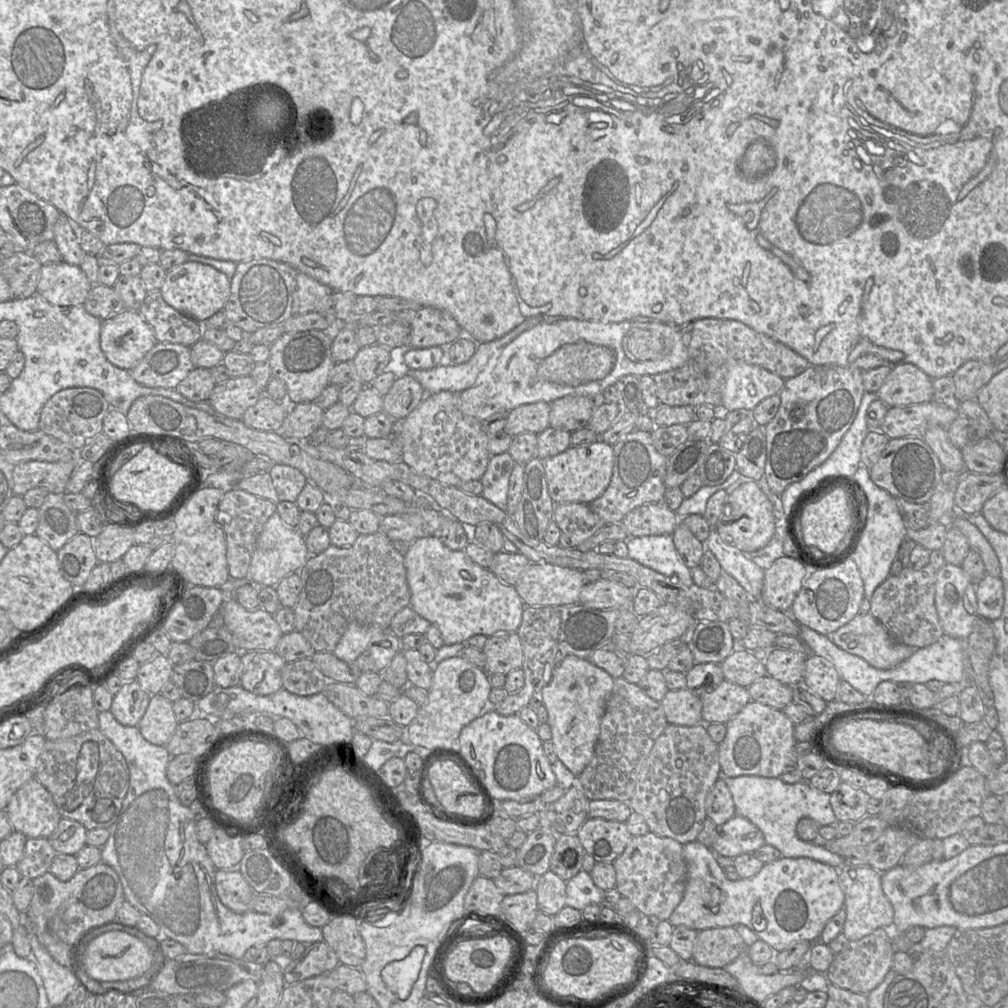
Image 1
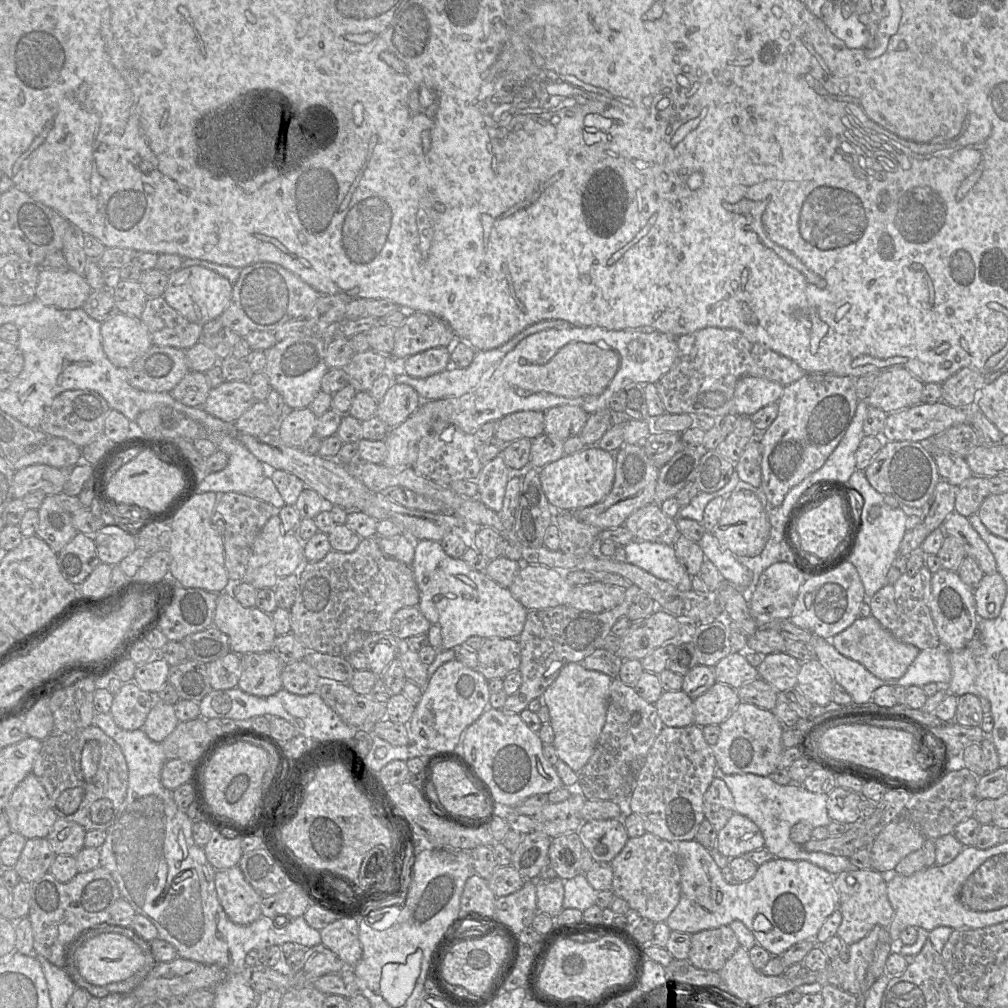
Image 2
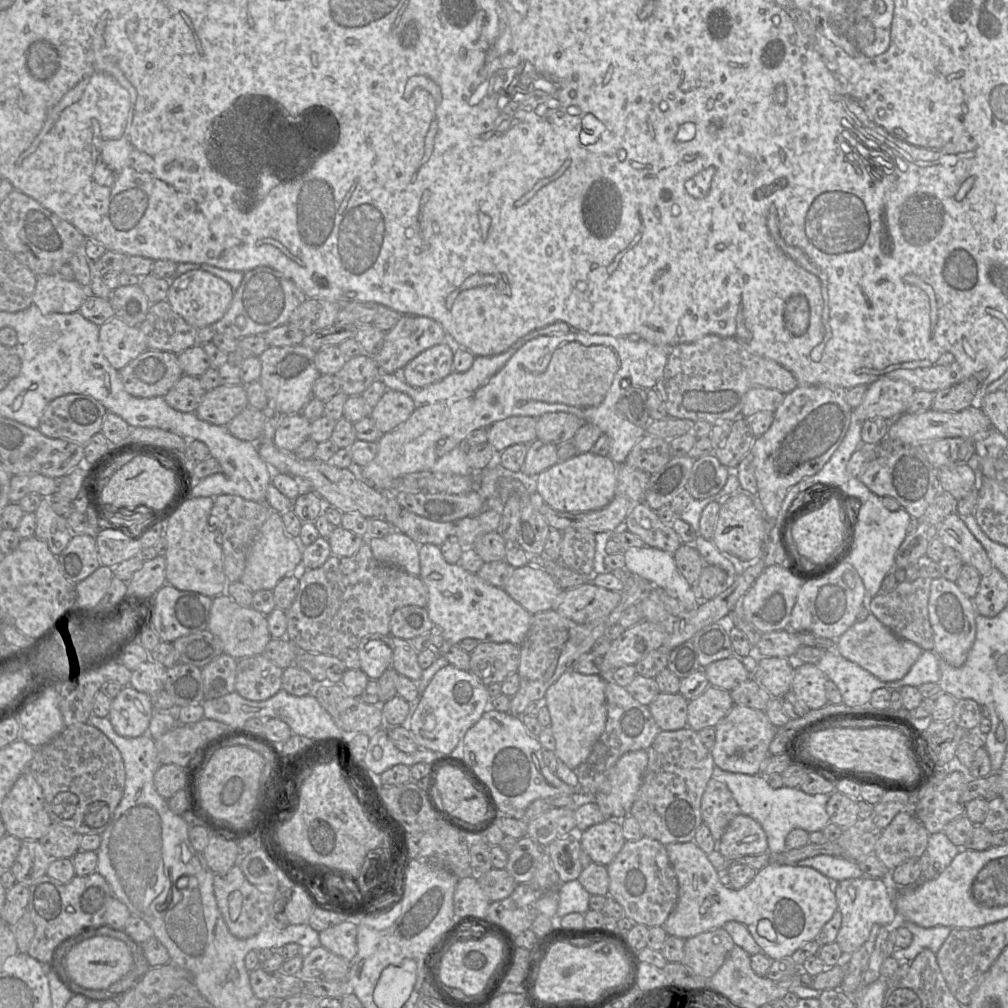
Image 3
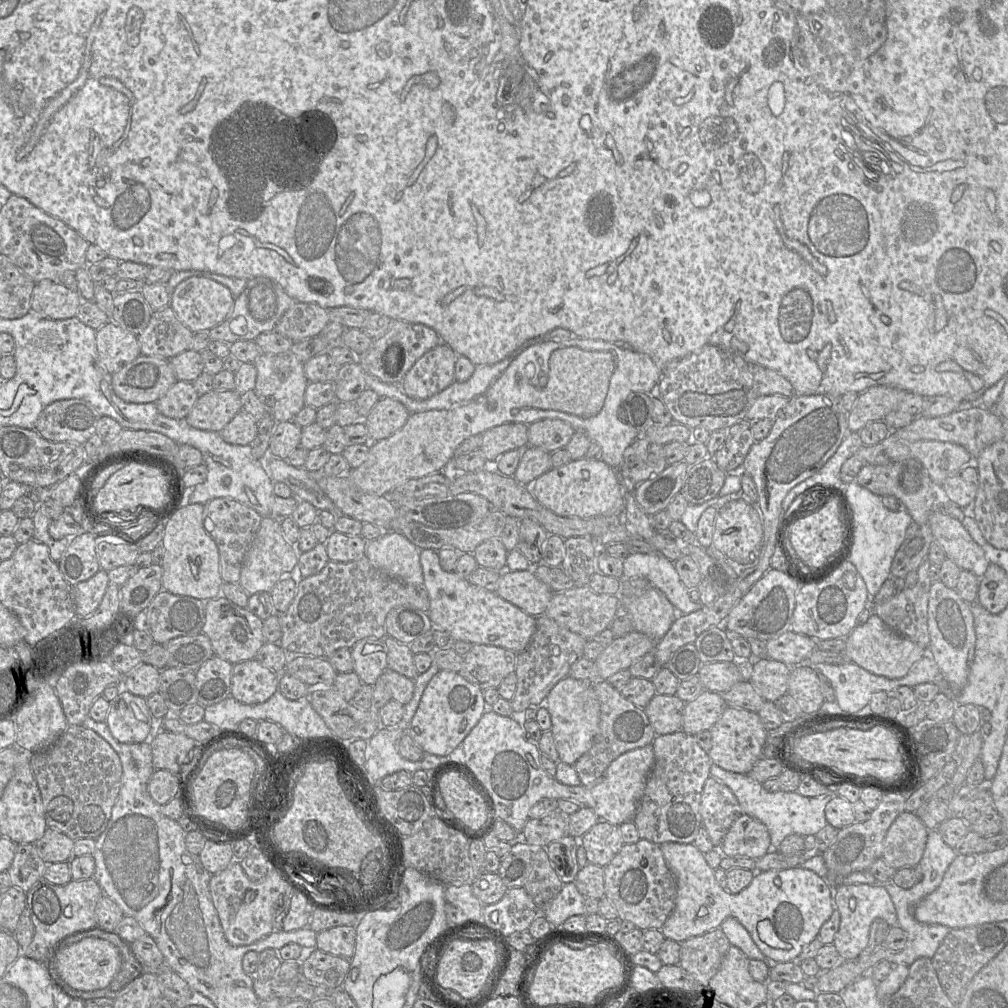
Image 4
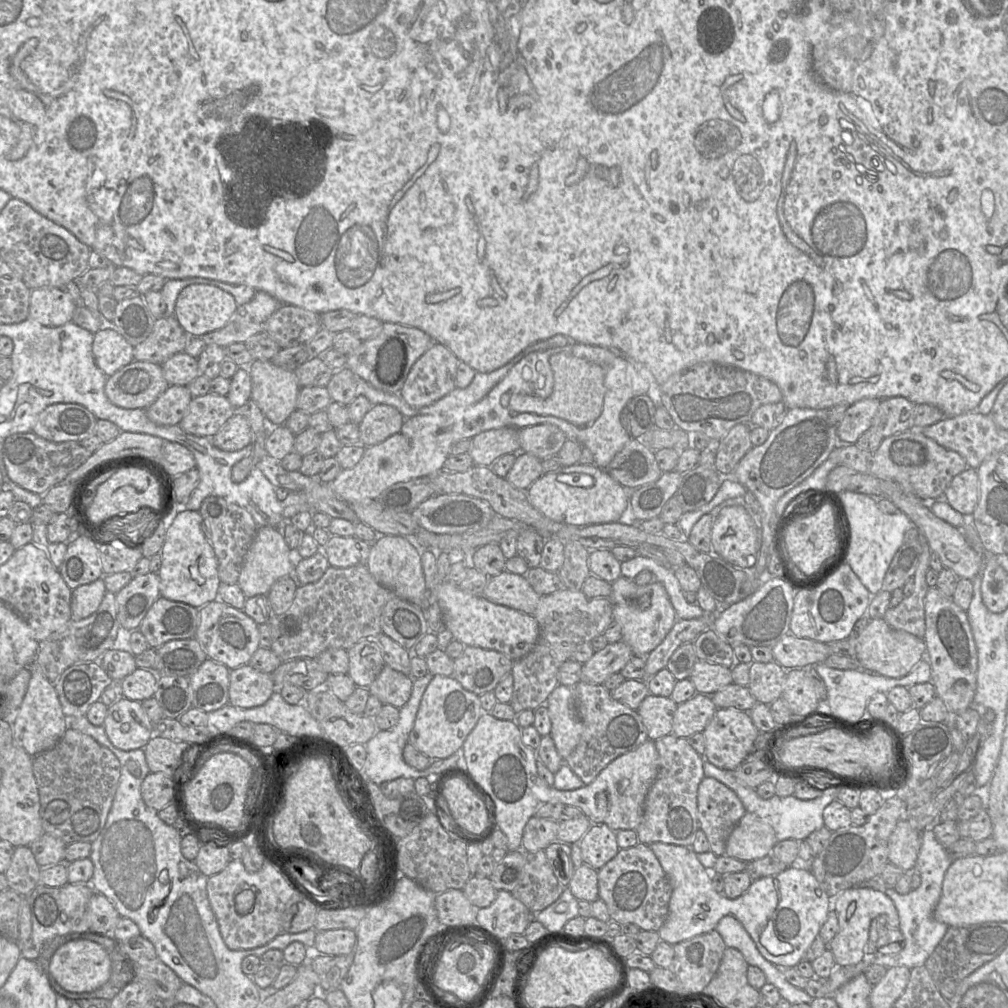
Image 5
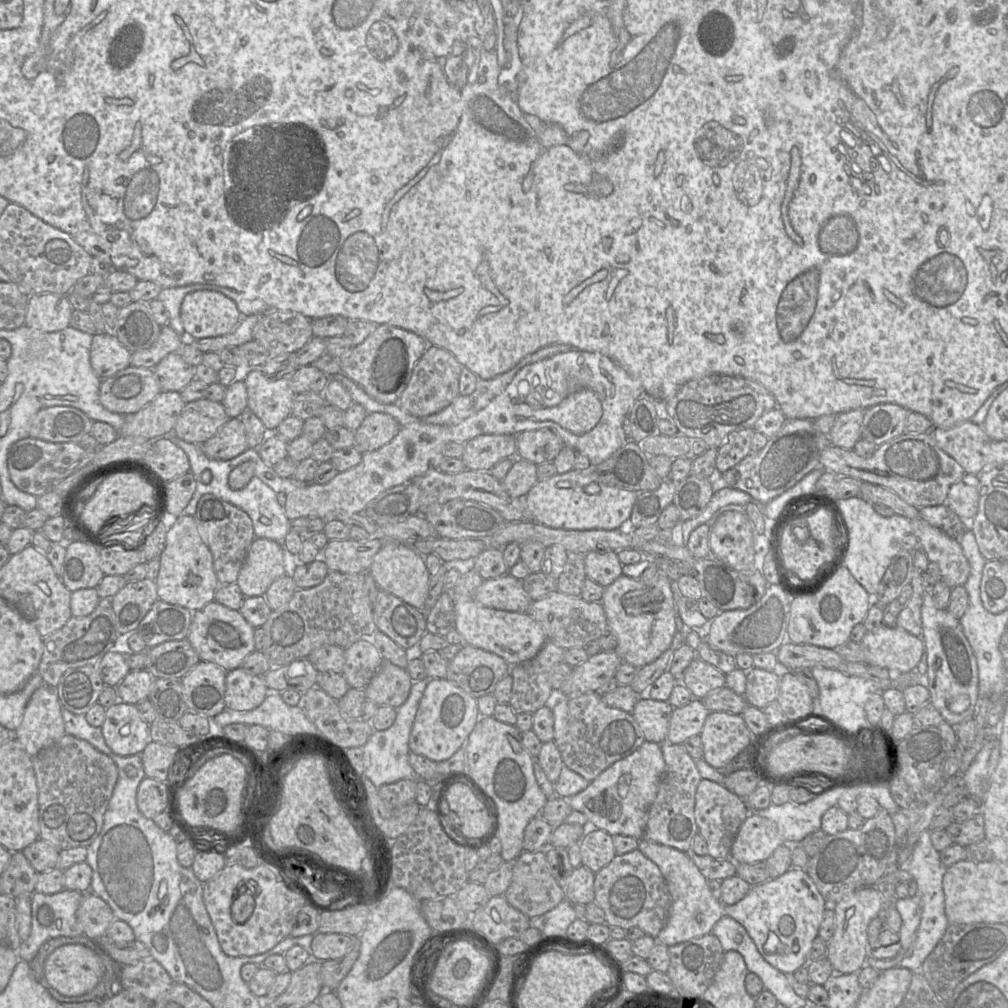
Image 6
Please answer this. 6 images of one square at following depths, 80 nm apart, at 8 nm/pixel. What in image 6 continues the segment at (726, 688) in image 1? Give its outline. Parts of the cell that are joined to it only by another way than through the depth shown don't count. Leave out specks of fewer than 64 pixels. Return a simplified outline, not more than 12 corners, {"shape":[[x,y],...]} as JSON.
{"shape":[[692,698],[674,708],[667,741],[700,735],[710,711]]}

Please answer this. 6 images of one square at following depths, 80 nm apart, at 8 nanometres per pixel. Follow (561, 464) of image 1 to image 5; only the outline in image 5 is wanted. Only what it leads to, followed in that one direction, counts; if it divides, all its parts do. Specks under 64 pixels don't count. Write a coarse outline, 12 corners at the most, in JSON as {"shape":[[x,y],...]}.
{"shape":[[595,464],[561,466],[527,489],[567,525],[618,522],[630,490]]}

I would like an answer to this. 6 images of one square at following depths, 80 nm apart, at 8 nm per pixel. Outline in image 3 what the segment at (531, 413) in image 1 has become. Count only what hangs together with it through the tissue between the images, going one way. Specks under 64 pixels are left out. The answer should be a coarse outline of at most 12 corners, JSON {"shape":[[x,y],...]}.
{"shape":[[511,416],[487,428],[497,453],[537,439],[537,418]]}

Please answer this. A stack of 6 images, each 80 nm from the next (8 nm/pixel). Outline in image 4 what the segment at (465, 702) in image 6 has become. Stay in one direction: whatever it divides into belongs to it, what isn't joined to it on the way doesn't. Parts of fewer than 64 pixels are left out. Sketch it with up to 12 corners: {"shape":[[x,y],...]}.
{"shape":[[458,672],[427,684],[407,734],[450,756],[487,708]]}

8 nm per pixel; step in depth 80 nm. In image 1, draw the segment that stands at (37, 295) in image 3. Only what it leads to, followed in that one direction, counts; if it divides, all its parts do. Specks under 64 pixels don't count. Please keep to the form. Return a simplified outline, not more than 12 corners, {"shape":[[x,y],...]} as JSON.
{"shape":[[60,261],[42,265],[37,293],[57,306],[83,305],[92,284]]}

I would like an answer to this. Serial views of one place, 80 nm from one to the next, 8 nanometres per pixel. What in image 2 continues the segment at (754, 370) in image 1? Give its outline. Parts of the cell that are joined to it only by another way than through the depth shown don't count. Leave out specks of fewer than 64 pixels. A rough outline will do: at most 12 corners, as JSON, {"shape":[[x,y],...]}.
{"shape":[[742,377],[732,413],[751,416],[777,402],[784,386]]}

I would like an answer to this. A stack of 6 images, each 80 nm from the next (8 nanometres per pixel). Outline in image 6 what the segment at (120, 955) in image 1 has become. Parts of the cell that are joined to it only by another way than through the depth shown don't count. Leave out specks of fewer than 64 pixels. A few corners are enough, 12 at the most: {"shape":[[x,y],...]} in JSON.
{"shape":[[82,944],[55,949],[44,965],[61,995],[93,990],[104,965]]}

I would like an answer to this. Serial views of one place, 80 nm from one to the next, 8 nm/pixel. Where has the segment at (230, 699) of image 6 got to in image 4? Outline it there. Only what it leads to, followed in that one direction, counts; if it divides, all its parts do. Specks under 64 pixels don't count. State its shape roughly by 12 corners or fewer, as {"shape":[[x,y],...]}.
{"shape":[[256,659],[232,667],[230,696],[263,703],[279,677]]}

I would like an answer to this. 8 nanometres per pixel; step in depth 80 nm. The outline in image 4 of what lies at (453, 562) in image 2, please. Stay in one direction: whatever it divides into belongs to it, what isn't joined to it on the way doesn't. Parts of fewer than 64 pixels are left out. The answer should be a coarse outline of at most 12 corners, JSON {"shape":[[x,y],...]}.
{"shape":[[420,550],[434,629],[454,641],[527,647],[536,617],[443,570]]}

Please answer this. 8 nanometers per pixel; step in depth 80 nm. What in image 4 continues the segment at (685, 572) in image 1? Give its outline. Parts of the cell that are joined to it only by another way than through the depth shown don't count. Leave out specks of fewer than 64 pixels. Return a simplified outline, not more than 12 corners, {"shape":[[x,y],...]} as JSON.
{"shape":[[631,553],[625,578],[644,577],[678,614],[703,605],[691,600],[662,554]]}

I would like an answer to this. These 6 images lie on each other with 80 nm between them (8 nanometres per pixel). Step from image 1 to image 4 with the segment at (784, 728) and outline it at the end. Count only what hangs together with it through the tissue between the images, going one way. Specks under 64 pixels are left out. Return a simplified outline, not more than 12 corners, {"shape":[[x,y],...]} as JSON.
{"shape":[[727,707],[711,727],[708,755],[748,774],[767,730],[757,712]]}

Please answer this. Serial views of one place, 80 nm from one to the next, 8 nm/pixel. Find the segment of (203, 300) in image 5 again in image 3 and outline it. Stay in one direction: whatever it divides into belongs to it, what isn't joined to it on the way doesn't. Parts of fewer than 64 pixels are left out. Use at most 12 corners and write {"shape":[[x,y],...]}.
{"shape":[[194,269],[170,280],[167,301],[200,329],[224,316],[233,294]]}

